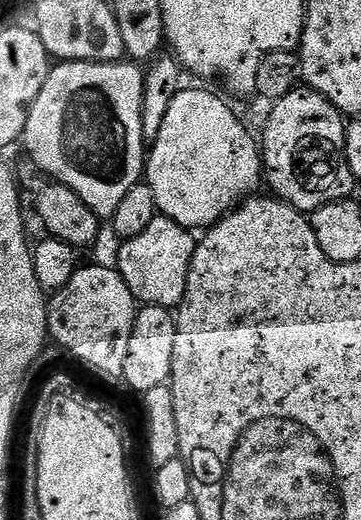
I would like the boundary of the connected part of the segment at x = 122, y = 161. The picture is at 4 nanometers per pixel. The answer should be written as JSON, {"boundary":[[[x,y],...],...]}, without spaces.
{"boundary":[[[58,62],[51,67],[43,89],[30,107],[24,135],[29,163],[41,175],[68,186],[68,190],[75,192],[100,218],[113,218],[128,190],[144,180],[148,159],[148,141],[144,138],[142,121],[145,82],[143,69],[134,62]]]}

